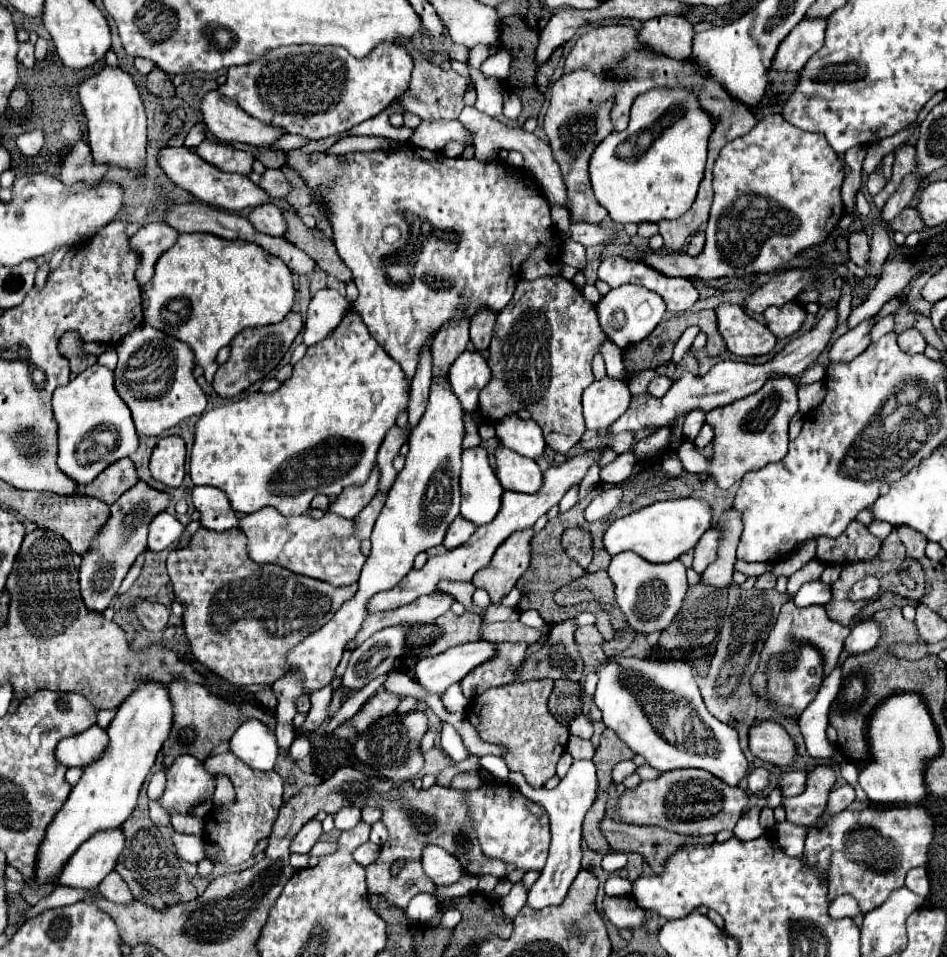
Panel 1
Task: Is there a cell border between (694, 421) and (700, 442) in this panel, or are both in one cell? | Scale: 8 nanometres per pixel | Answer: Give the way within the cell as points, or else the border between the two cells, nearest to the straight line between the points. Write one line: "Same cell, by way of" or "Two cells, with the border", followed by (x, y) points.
Two cells, with the border (693, 442), (695, 440), (695, 437), (697, 437), (697, 435), (699, 434), (701, 427), (703, 427), (703, 425), (706, 422)

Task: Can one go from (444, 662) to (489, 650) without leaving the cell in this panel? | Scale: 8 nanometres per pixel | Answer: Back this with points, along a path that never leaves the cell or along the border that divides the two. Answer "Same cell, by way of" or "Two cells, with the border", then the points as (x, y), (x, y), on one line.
Same cell, by way of (466, 660)

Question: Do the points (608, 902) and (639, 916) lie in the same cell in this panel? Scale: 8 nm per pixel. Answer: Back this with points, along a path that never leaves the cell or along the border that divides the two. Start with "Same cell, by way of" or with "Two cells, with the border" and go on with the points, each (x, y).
Same cell, by way of (622, 914)

